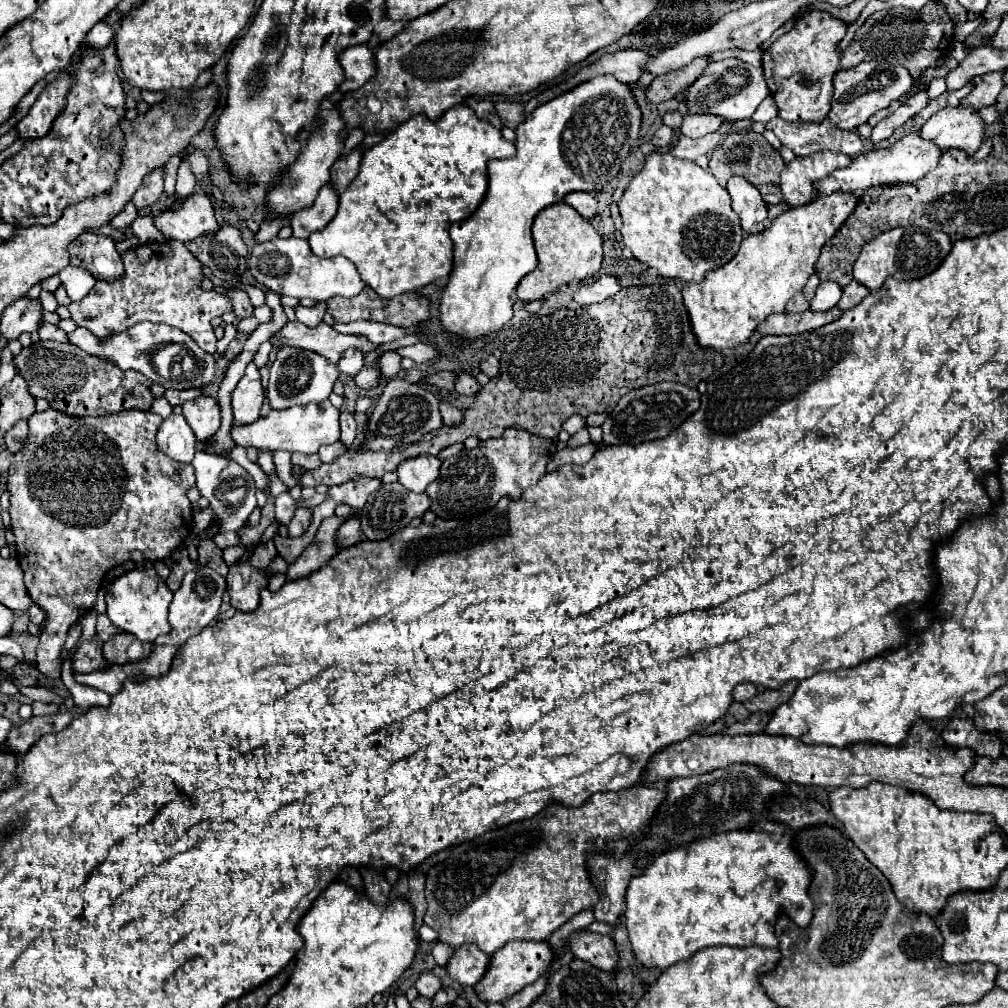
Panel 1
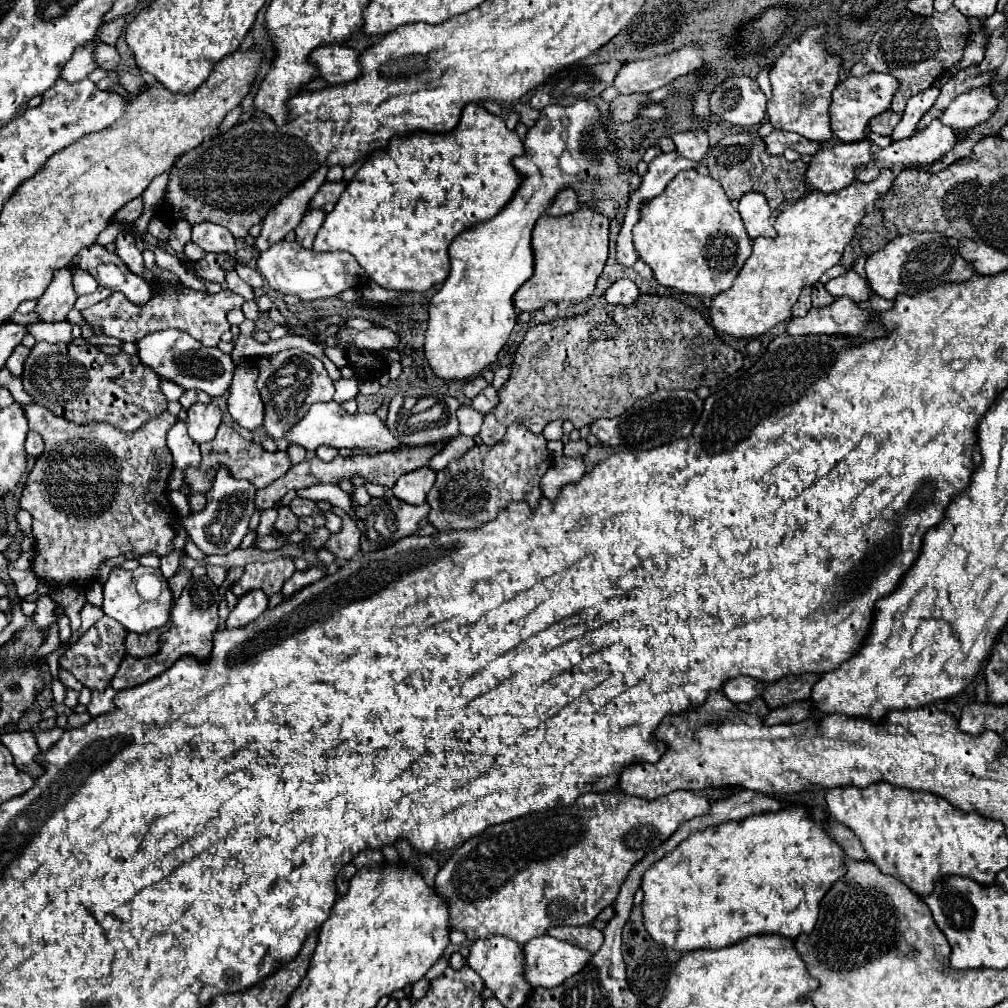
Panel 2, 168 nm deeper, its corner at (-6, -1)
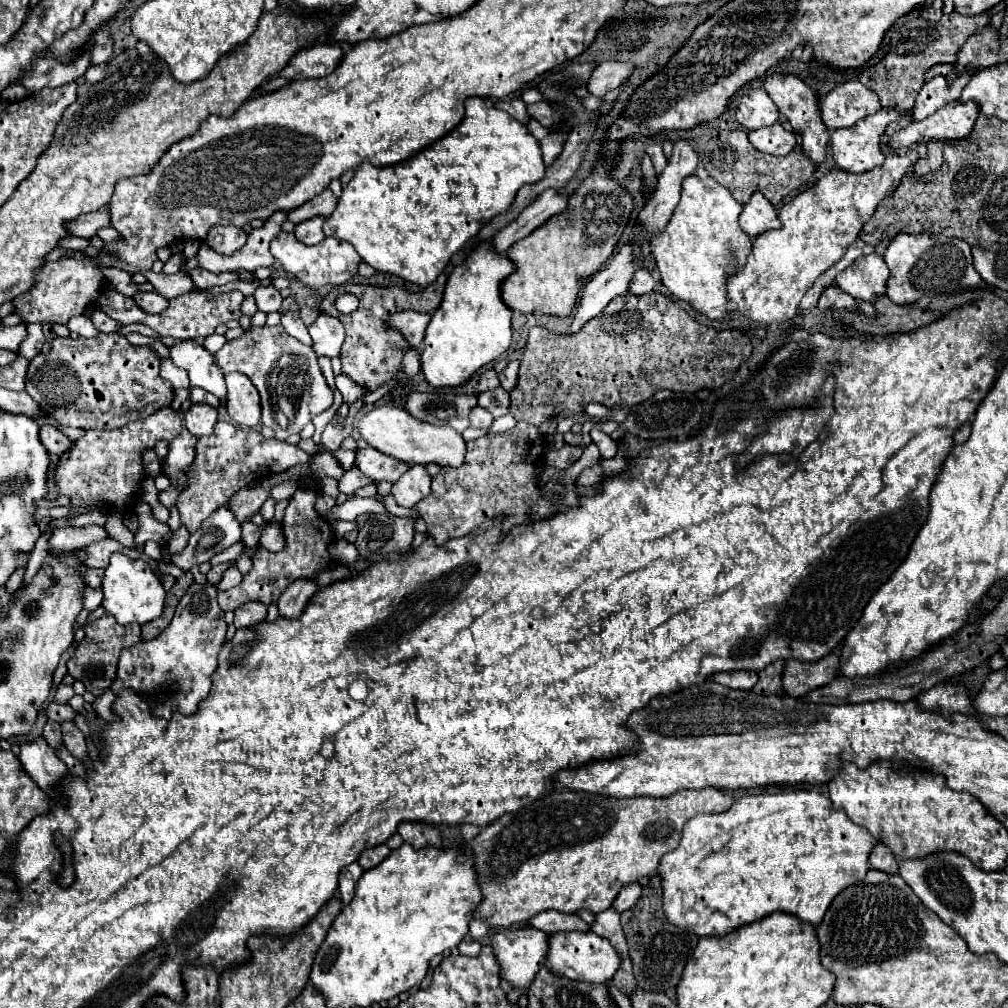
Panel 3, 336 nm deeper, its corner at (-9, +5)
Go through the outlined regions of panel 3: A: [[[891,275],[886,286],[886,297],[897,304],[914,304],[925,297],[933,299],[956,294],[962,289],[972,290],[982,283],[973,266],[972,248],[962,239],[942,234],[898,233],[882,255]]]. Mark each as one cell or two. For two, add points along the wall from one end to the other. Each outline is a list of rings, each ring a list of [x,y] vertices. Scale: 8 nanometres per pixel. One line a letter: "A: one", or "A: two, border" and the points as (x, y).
A: one

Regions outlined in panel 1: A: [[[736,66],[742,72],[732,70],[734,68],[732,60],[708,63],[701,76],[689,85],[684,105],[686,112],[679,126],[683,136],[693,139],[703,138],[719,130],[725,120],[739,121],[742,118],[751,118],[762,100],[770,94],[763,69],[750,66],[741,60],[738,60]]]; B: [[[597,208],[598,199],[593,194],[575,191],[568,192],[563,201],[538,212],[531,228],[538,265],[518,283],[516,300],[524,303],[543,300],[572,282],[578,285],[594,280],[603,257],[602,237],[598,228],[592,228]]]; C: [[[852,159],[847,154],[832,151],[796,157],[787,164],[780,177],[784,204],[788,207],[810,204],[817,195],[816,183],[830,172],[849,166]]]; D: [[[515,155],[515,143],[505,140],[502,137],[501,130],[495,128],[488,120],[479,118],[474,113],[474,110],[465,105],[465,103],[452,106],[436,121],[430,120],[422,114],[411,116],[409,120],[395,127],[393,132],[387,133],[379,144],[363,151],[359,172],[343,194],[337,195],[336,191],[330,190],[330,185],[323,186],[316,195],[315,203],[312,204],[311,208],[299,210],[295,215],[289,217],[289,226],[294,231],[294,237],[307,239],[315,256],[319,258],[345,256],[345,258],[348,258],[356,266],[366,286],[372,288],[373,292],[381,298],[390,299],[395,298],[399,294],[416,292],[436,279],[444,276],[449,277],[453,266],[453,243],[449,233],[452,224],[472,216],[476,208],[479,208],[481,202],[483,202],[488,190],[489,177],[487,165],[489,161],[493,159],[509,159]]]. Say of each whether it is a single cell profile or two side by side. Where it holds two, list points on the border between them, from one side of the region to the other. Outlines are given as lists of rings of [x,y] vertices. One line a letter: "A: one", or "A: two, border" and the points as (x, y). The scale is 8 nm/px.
A: two, border (686, 112), (711, 113), (717, 115), (722, 121)
B: two, border (562, 201), (571, 205), (582, 216), (593, 222)
C: one
D: two, border (339, 195), (333, 216), (307, 239)

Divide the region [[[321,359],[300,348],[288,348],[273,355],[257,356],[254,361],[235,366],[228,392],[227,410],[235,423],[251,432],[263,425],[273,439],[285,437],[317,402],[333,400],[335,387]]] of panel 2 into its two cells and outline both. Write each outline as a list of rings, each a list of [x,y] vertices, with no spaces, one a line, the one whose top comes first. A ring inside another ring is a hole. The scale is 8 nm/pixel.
[[[288,348],[273,355],[258,355],[254,362],[259,367],[256,385],[264,404],[263,429],[273,439],[284,438],[285,433],[306,416],[314,403],[333,400],[335,387],[324,363],[300,348]]]
[[[254,361],[235,366],[227,396],[232,419],[251,432],[263,425],[264,404],[256,385],[258,377],[259,367]]]

